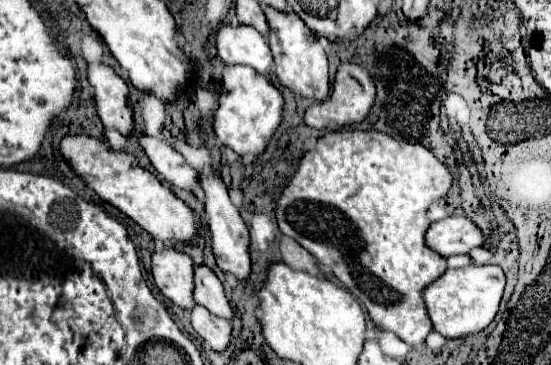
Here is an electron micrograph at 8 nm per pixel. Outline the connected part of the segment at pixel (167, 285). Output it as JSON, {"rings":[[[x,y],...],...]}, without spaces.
{"rings":[[[175,248],[153,254],[153,278],[161,294],[183,310],[191,310],[197,304],[193,298],[193,262],[187,254]]]}

